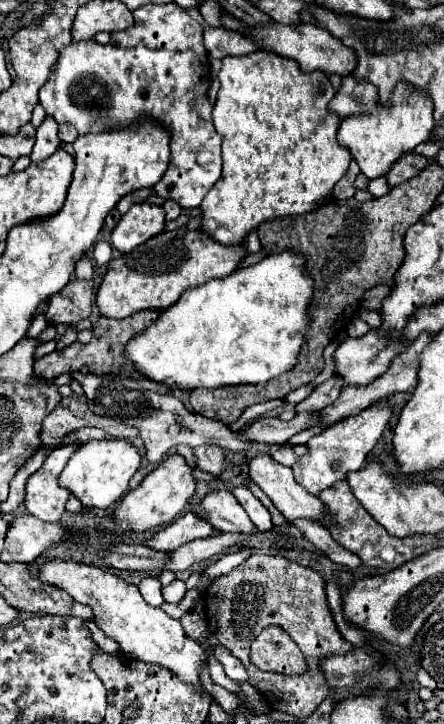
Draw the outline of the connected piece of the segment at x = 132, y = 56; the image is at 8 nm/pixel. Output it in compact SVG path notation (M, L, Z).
M175 3L167 5L143 5L133 11L135 25L123 31L111 33L107 45L99 45L95 39L79 41L63 47L51 77L39 91L39 103L45 115L57 123L71 123L79 135L103 133L111 129L125 129L135 125L141 117L149 117L165 127L171 135L171 161L161 180L153 187L161 199L173 199L185 209L201 205L207 191L221 177L221 141L211 119L211 103L207 89L211 85L209 57L203 47L203 27L185 9Z

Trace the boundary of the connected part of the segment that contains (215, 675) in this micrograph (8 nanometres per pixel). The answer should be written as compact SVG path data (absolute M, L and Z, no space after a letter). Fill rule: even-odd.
M213 649L209 651L209 660L208 660L208 669L211 675L211 678L215 684L218 684L228 691L236 693L240 696L240 689L238 683L229 679L223 670L220 662L215 658Z

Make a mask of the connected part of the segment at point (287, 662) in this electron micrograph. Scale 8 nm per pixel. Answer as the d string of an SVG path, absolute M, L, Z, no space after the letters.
M281 627L263 629L251 643L251 663L263 671L275 671L283 675L303 675L307 663L299 647Z

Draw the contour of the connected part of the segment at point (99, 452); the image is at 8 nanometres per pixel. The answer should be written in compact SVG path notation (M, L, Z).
M123 439L89 441L71 455L59 477L59 485L63 485L63 489L77 497L83 503L83 507L109 509L129 491L129 479L137 473L139 465L141 455L133 445L129 445Z

